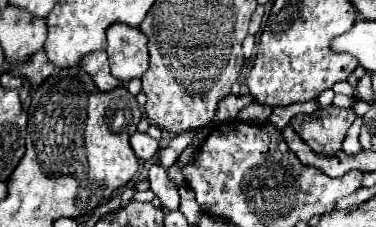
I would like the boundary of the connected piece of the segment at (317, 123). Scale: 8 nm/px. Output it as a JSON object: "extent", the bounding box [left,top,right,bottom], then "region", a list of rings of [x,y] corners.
{"extent":[291,106,355,156],"region":[[[329,106],[325,110],[315,110],[313,114],[295,116],[291,126],[315,154],[337,156],[353,120],[355,112],[351,108]]]}

